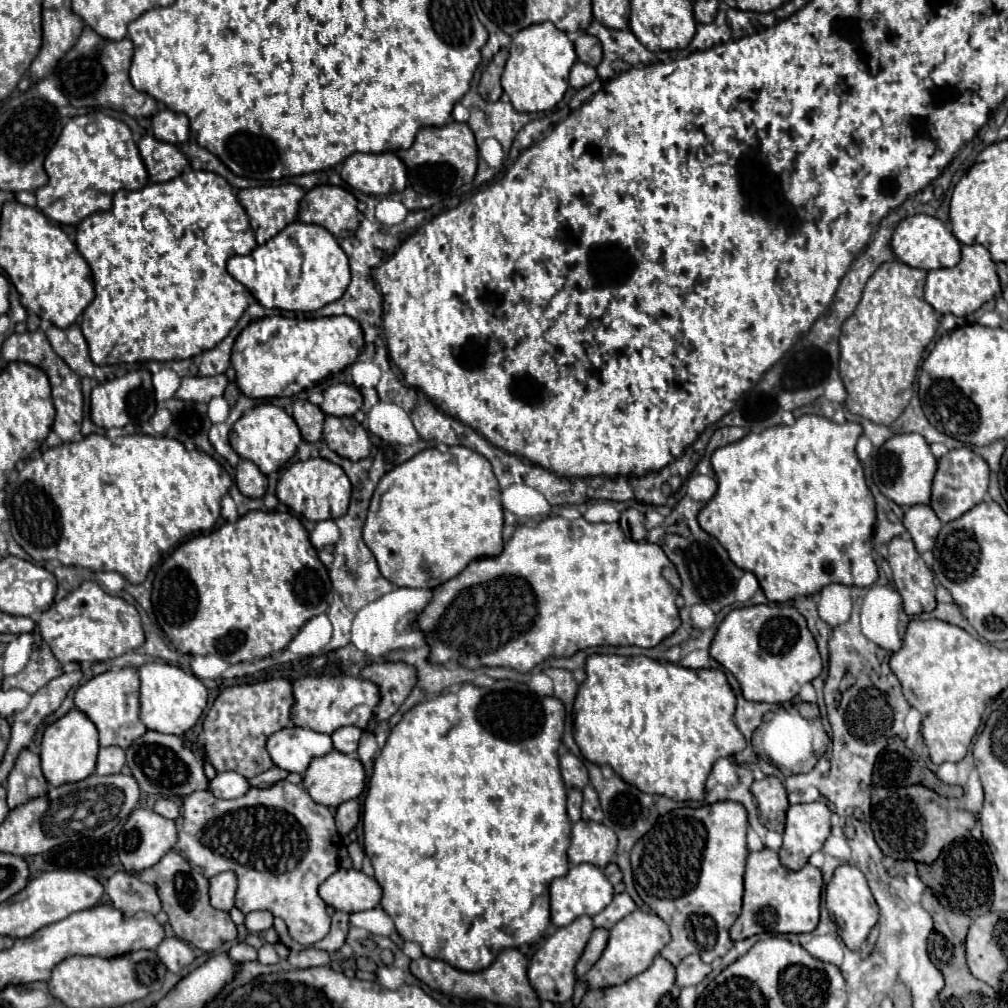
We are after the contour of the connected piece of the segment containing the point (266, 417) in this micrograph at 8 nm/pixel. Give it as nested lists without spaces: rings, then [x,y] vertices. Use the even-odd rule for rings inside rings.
[[[261,403],[239,417],[239,421],[233,425],[229,441],[239,457],[253,461],[265,475],[269,475],[271,471],[281,469],[293,457],[297,445],[301,443],[301,431],[293,417],[287,415],[281,407],[273,403]]]

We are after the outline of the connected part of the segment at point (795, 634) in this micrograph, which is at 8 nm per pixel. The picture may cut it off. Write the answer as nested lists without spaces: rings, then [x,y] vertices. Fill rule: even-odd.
[[[777,603],[729,611],[715,633],[709,651],[717,663],[735,675],[747,701],[791,701],[801,685],[813,681],[823,669],[817,643],[807,629],[805,617],[795,607]]]

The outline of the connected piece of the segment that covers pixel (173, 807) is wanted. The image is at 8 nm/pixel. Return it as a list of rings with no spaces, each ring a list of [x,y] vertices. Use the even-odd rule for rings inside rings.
[[[159,799],[153,809],[155,809],[155,813],[159,813],[167,819],[177,819],[179,817],[179,805],[171,799]]]

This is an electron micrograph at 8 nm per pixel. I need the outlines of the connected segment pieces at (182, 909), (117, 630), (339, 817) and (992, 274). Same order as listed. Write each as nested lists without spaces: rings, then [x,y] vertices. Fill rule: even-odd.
[[[169,851],[157,865],[141,871],[139,879],[157,889],[163,903],[163,911],[169,915],[169,923],[181,939],[211,953],[223,943],[229,943],[237,937],[237,927],[231,921],[229,913],[213,909],[209,905],[209,881],[199,871],[195,871],[179,853]]]
[[[83,581],[71,595],[41,613],[39,633],[61,663],[107,661],[143,645],[145,635],[137,609],[121,597],[107,595],[95,581]]]
[[[349,799],[345,803],[341,803],[337,807],[337,813],[335,813],[335,823],[337,823],[337,831],[341,835],[347,835],[359,821],[359,803],[357,799]]]
[[[977,243],[963,245],[961,261],[955,267],[929,271],[927,281],[925,281],[925,301],[939,313],[953,313],[957,317],[965,317],[965,315],[977,311],[995,293],[999,293],[999,277],[995,271],[995,263],[993,263],[989,251]]]

